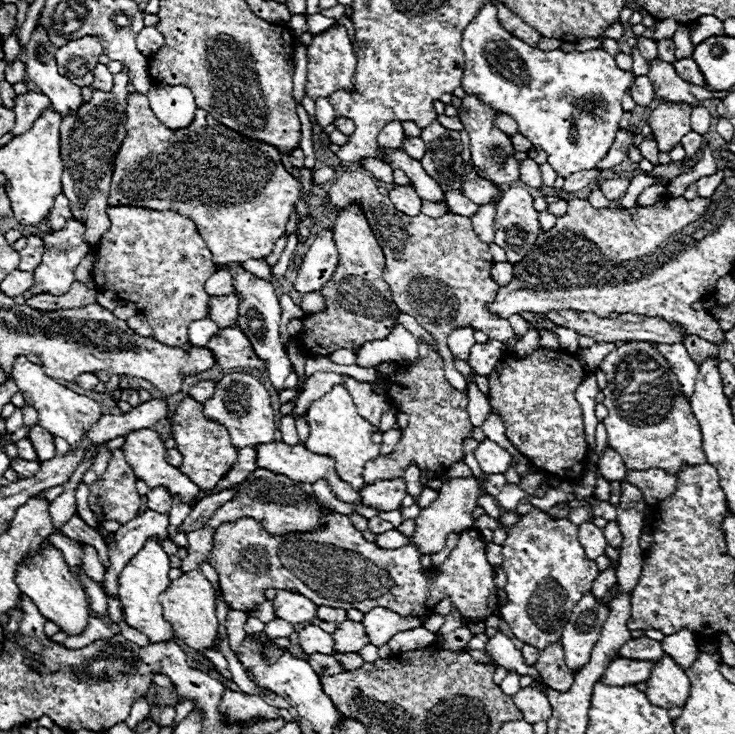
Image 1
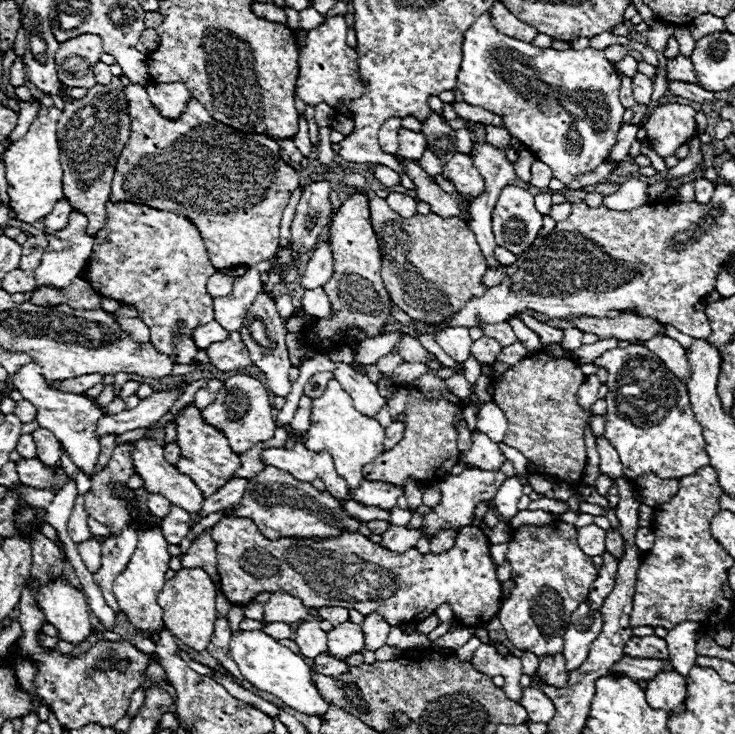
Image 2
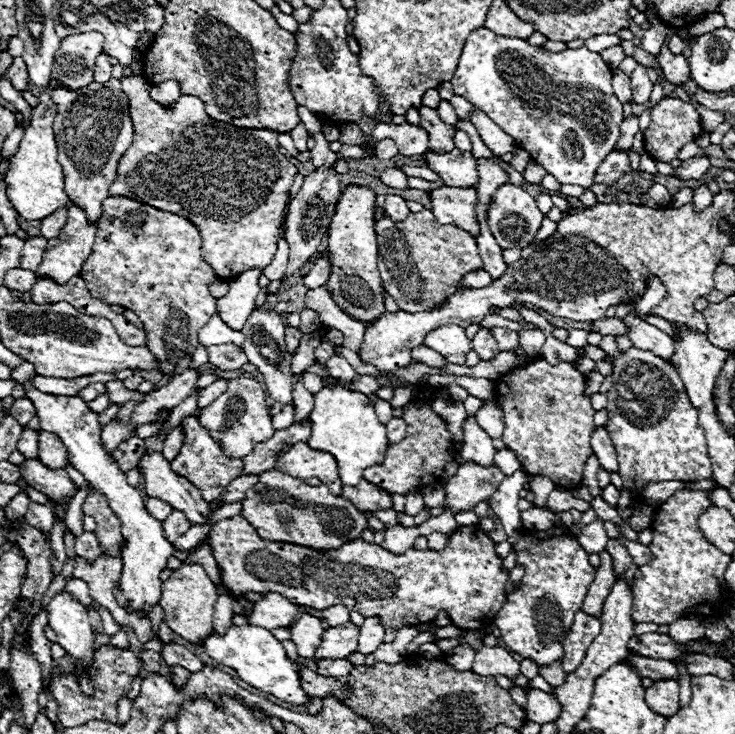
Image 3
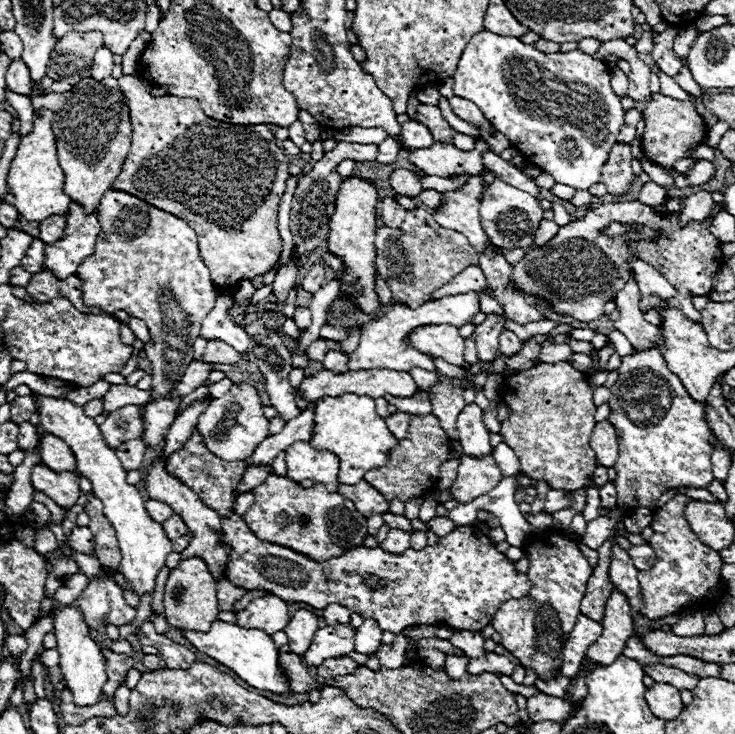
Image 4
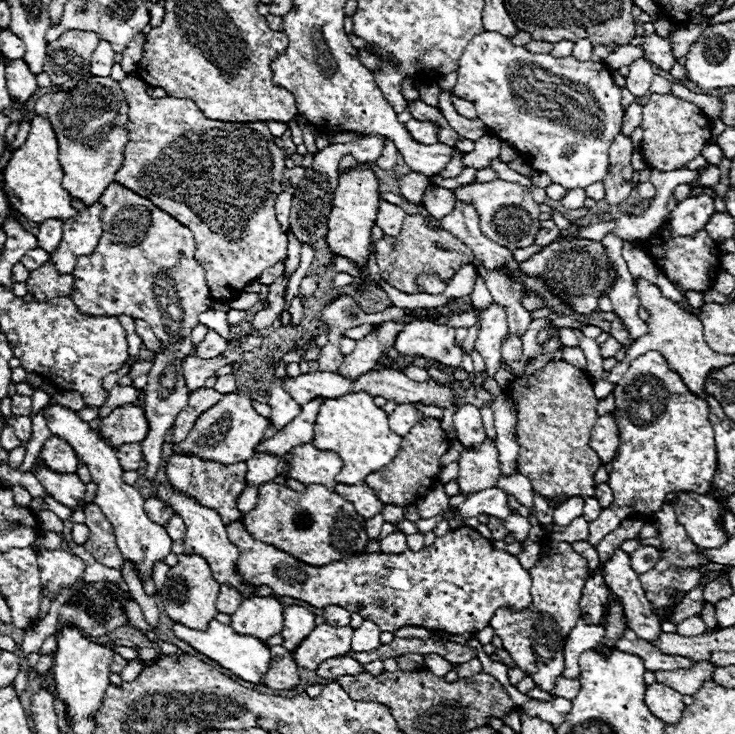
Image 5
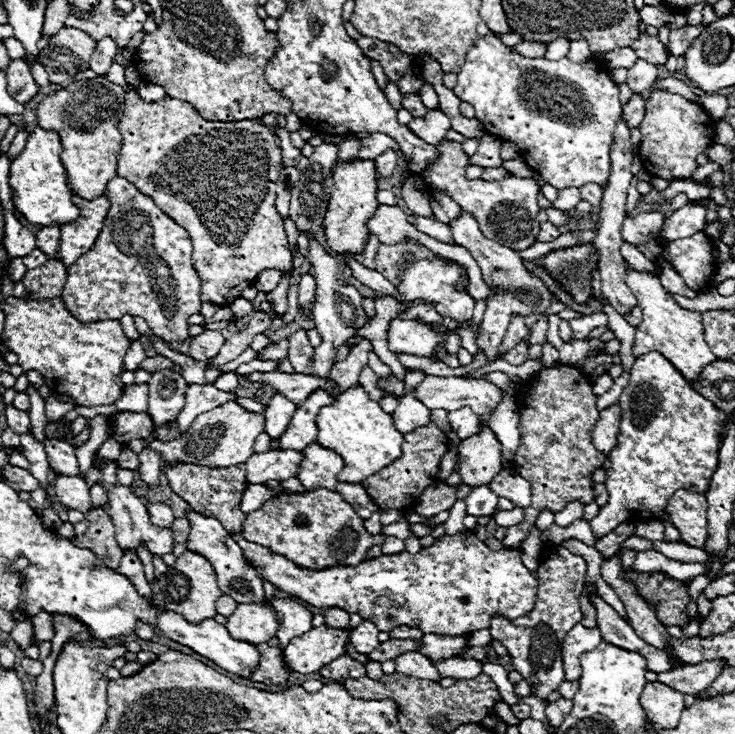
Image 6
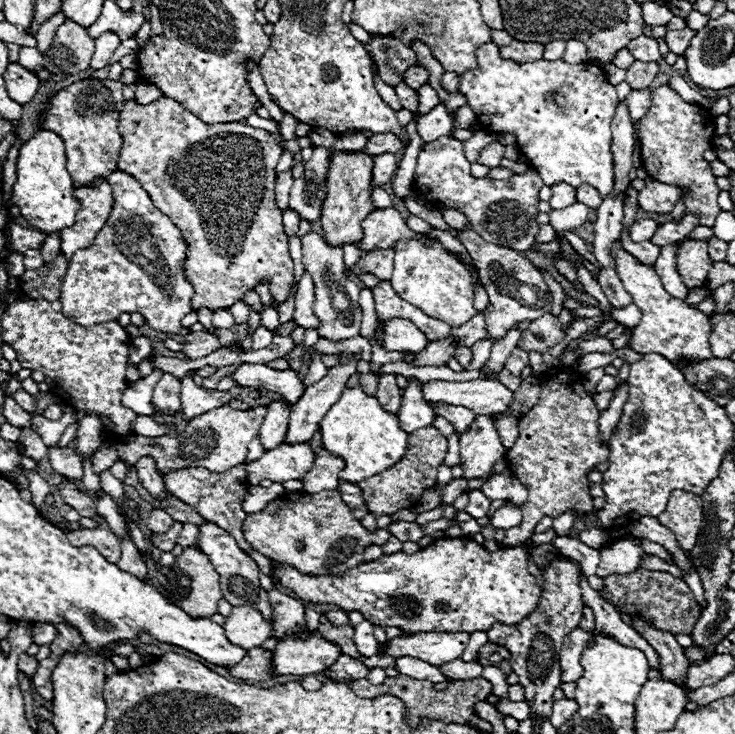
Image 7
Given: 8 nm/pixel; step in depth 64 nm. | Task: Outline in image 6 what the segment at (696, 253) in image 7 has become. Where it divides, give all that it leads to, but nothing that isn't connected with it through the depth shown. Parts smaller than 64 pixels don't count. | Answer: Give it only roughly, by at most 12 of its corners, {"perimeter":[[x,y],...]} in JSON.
{"perimeter":[[702,232],[662,244],[692,290],[714,272],[712,240]]}

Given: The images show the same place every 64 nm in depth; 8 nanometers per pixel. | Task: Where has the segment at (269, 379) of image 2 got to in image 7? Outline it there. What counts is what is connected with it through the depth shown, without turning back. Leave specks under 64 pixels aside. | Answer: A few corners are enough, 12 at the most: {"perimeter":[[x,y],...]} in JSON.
{"perimeter":[[282,400],[268,406],[260,434],[266,450],[284,442],[290,410]]}

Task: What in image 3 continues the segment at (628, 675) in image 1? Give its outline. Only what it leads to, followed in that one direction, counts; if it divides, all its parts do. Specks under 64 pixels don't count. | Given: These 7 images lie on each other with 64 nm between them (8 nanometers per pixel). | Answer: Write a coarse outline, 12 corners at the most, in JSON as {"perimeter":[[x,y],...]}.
{"perimeter":[[626,658],[642,678],[674,678],[680,672],[670,660]]}

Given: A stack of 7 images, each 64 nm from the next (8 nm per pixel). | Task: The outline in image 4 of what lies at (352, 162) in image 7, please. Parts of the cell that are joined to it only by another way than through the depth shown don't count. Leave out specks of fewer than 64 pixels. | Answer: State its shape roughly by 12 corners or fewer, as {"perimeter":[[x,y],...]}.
{"perimeter":[[344,178],[328,250],[346,270],[342,292],[362,312],[374,292],[376,188]]}

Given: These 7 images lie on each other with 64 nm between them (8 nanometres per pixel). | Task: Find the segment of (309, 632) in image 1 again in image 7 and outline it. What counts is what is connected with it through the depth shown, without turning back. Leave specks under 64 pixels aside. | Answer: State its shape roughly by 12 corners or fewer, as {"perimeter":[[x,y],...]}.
{"perimeter":[[276,588],[268,590],[274,630],[286,638],[304,624],[304,604]]}

